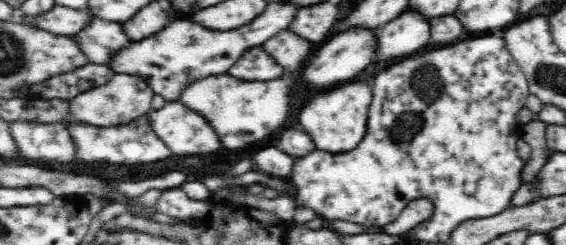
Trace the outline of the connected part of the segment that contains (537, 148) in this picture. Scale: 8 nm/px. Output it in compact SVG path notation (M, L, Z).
M532 120L521 126L521 138L532 148L532 155L526 162L526 168L521 172L521 185L532 183L547 160L545 123Z

